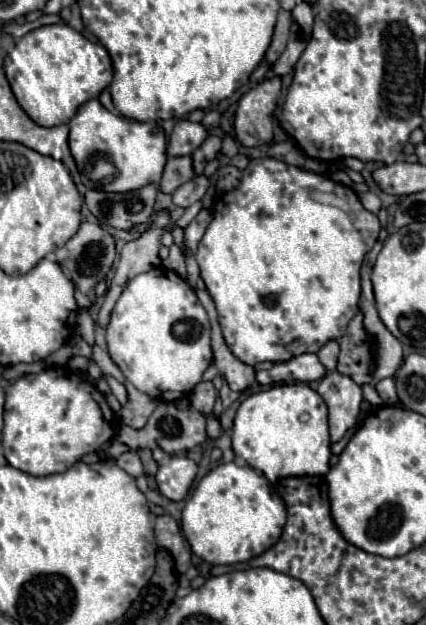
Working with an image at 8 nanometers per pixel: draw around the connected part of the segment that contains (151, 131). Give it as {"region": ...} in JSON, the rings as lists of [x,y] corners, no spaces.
{"region":[[[99,100],[85,102],[69,120],[69,146],[81,182],[103,192],[129,192],[145,184],[159,184],[165,166],[165,132],[157,122],[137,122],[111,114]]]}

